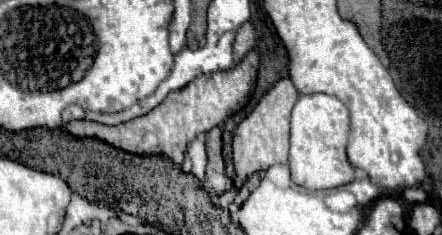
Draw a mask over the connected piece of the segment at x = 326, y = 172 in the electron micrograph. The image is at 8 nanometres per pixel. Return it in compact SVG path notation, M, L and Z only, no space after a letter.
M322 92L300 94L290 116L290 174L298 186L304 186L308 190L330 190L346 184L342 188L350 190L356 196L358 204L366 206L378 196L390 192L374 186L368 178L362 180L362 176L356 176L354 180L354 168L346 158L348 132L350 132L350 118L348 108L344 106L342 100Z

